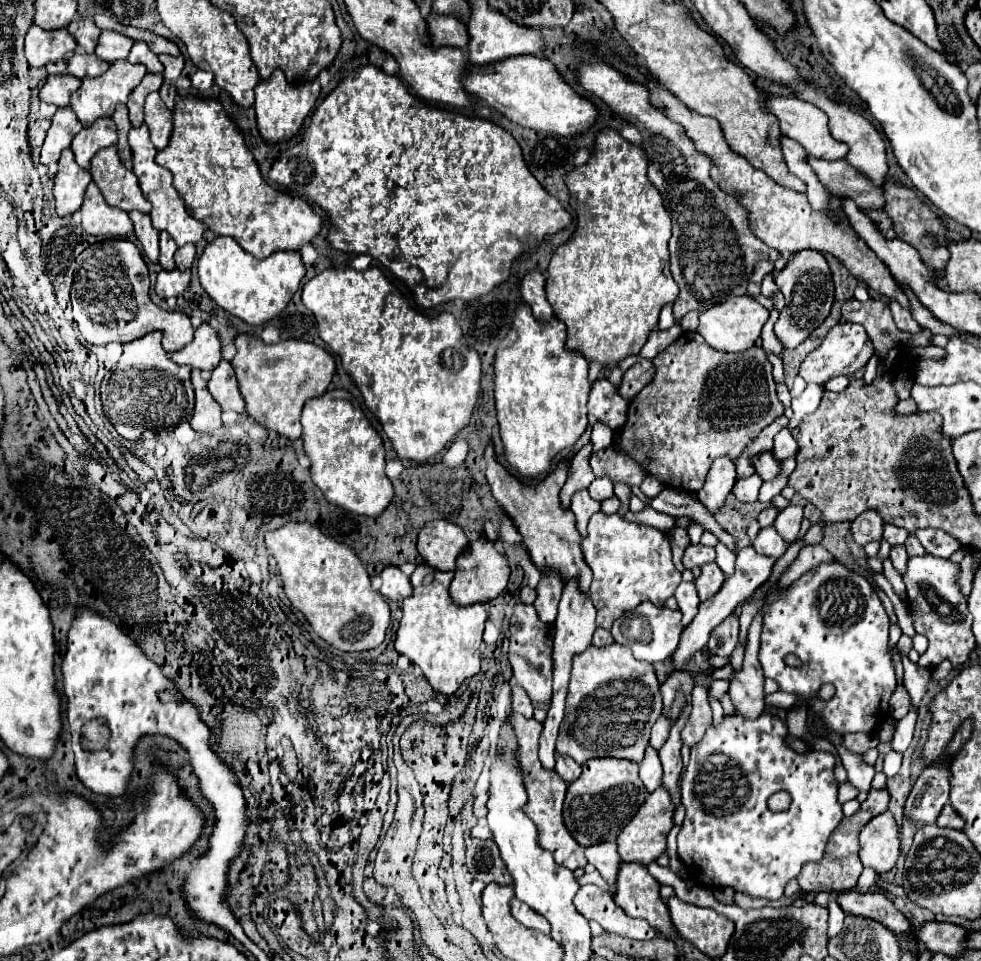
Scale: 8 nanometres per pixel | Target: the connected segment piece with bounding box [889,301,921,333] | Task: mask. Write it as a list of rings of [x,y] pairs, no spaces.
[[[891,301],[889,307],[891,307],[893,319],[895,319],[895,323],[897,323],[897,327],[899,327],[901,331],[907,331],[907,333],[919,333],[919,331],[921,331],[919,323],[915,323],[915,319],[911,317],[911,311],[909,311],[909,309],[901,307],[897,301]]]

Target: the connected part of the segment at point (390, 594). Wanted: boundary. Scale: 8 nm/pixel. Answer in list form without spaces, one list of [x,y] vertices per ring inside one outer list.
[[[385,567],[381,573],[383,585],[381,595],[391,601],[403,601],[405,597],[411,597],[411,583],[405,573],[401,573],[399,567]]]

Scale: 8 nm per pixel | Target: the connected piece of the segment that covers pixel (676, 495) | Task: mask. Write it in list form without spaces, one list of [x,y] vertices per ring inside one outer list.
[[[663,489],[657,497],[649,499],[649,505],[672,517],[689,517],[689,519],[699,521],[699,525],[703,525],[707,531],[713,531],[713,535],[721,543],[725,543],[731,551],[735,549],[735,539],[731,535],[727,535],[725,529],[721,529],[717,523],[713,523],[713,515],[707,511],[707,507],[703,507],[703,503],[691,499],[689,493],[675,491],[675,489]]]

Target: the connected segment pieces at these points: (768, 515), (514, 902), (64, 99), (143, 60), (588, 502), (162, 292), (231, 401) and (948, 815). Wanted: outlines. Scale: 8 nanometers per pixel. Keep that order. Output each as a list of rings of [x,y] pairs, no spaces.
[[[769,505],[767,509],[763,509],[763,511],[759,513],[759,517],[757,517],[759,525],[761,525],[761,527],[767,527],[767,525],[773,525],[773,521],[775,521],[777,513],[779,513],[779,509],[777,509],[775,505]]]
[[[511,899],[511,915],[519,921],[519,923],[523,923],[525,927],[529,927],[529,929],[537,929],[537,931],[543,931],[543,933],[547,933],[549,935],[549,931],[551,931],[551,925],[547,923],[547,919],[543,919],[539,913],[535,913],[531,907],[527,907],[525,903],[519,903],[519,899]]]
[[[49,75],[39,91],[39,99],[57,107],[67,107],[71,93],[81,85],[81,79],[73,75]]]
[[[135,41],[135,43],[133,43],[133,49],[131,49],[127,61],[145,65],[149,73],[163,73],[163,65],[159,63],[157,55],[155,55],[155,53],[147,47],[147,43],[143,43],[143,41]]]
[[[587,489],[577,491],[571,497],[571,511],[575,513],[575,521],[577,521],[577,529],[581,535],[587,535],[587,519],[597,513],[601,509],[599,501],[591,499],[591,495],[587,495]]]
[[[177,269],[175,271],[161,271],[157,275],[155,291],[161,299],[163,297],[177,297],[189,287],[189,279],[191,279],[191,271],[177,271]]]
[[[221,361],[219,367],[211,373],[209,393],[221,405],[223,411],[229,411],[229,409],[237,413],[245,411],[245,401],[239,393],[239,385],[229,361]]]
[[[947,803],[947,805],[943,807],[943,811],[941,811],[939,819],[937,819],[937,825],[939,825],[939,827],[951,827],[951,829],[963,831],[963,819],[961,819],[961,815],[959,815],[957,811],[953,811],[951,803]]]

